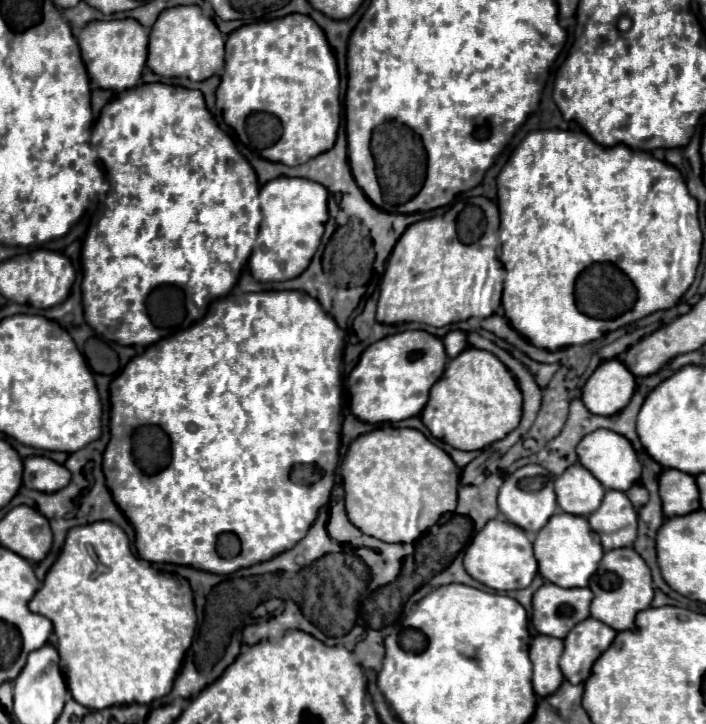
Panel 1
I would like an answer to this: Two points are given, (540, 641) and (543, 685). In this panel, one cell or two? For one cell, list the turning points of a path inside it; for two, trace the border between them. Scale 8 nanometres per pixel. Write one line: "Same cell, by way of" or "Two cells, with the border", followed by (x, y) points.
Same cell, by way of (540, 663)

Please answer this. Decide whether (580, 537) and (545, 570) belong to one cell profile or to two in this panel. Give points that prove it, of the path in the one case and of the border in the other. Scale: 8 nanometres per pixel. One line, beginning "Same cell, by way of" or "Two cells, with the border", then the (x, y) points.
Same cell, by way of (569, 546), (548, 572)

